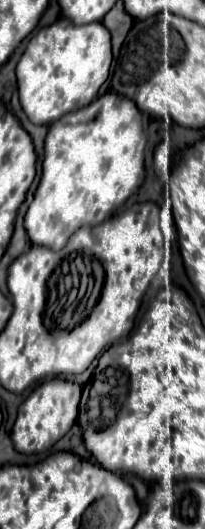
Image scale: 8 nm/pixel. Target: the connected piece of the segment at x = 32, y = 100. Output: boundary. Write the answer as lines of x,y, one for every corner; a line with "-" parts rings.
61,17
53,25
43,27
31,37
17,63
19,101
29,121
49,125
65,113
89,105
107,81
111,61
111,35
103,23
73,25
67,17

